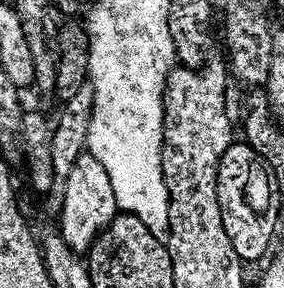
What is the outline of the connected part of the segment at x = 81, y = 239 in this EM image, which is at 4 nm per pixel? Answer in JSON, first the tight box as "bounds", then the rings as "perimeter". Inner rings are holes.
{"bounds":[57,154,117,253],"perimeter":[[[84,154],[73,162],[73,170],[69,170],[67,179],[62,181],[61,191],[63,209],[57,214],[57,231],[74,252],[86,253],[101,229],[117,214],[113,182],[109,182],[109,174],[105,174],[105,166],[101,166],[97,158]]]}

